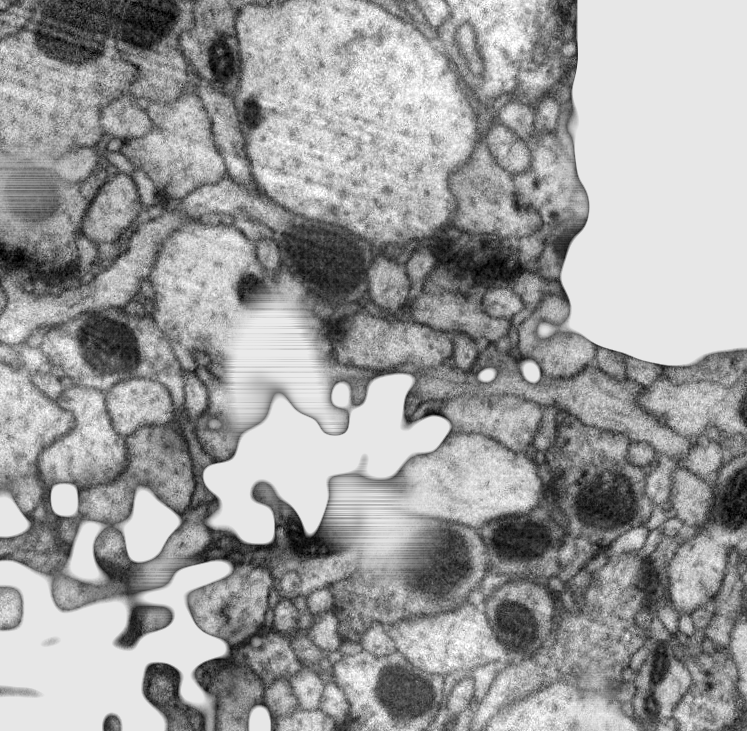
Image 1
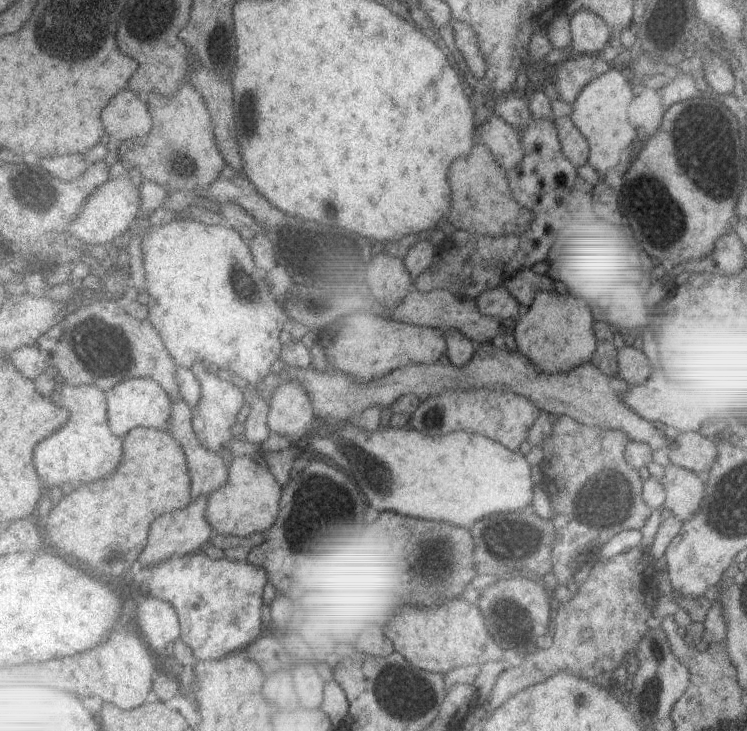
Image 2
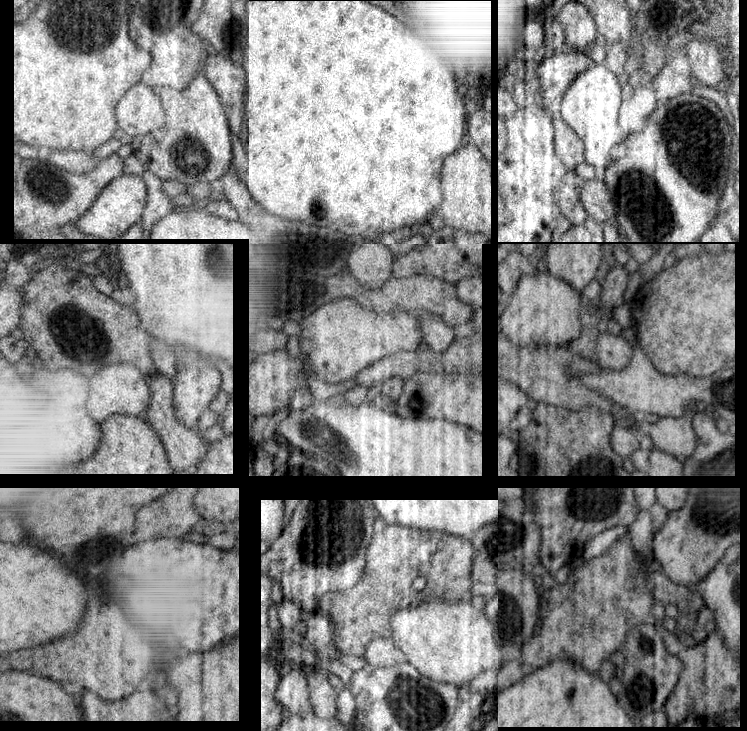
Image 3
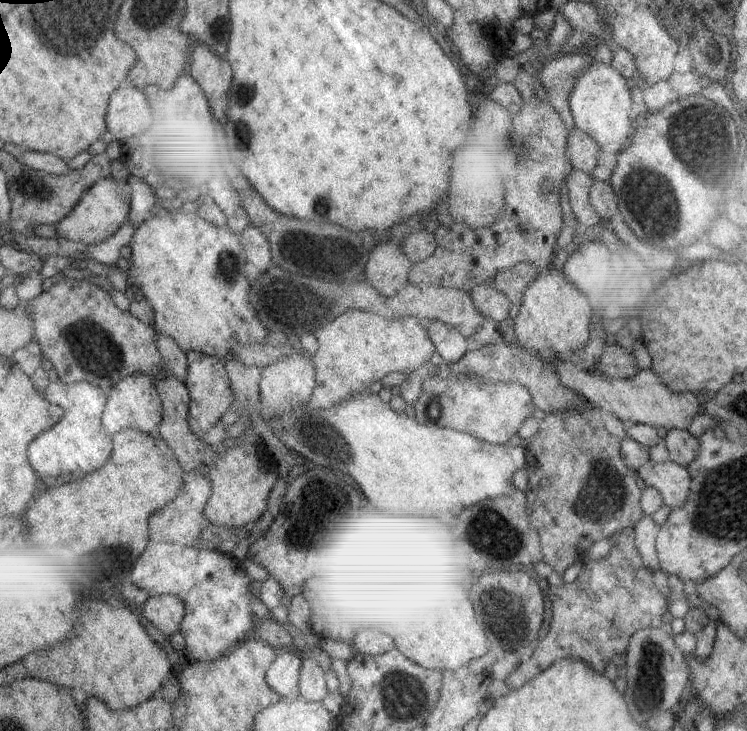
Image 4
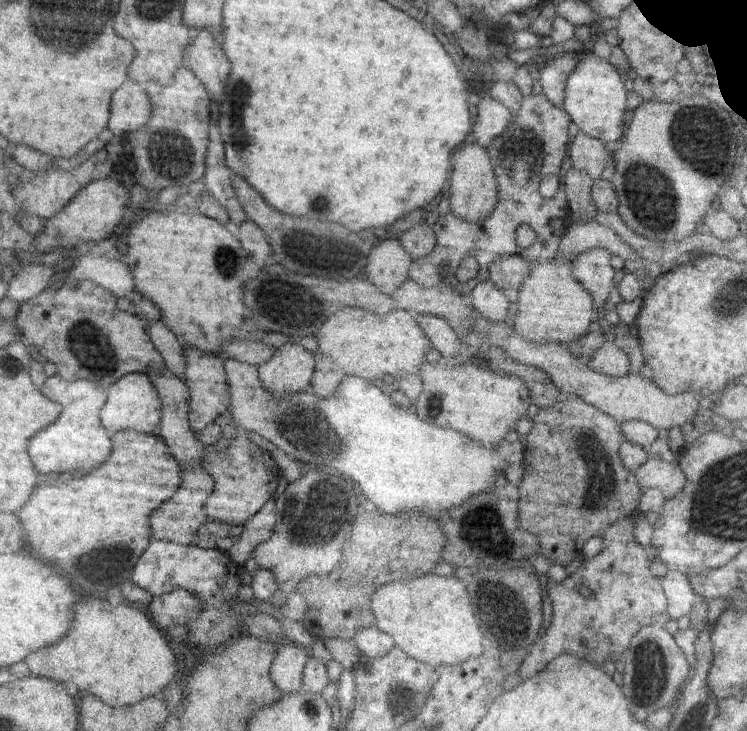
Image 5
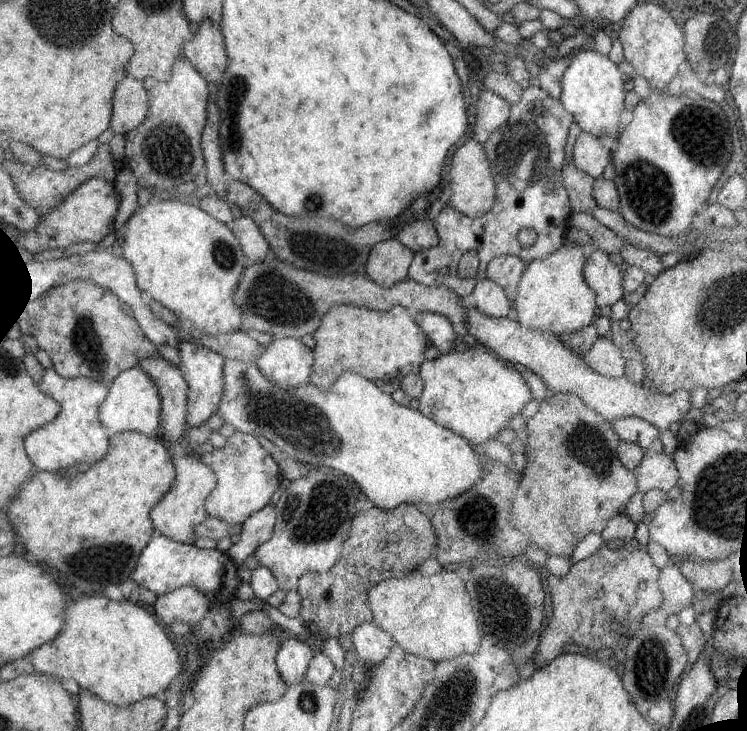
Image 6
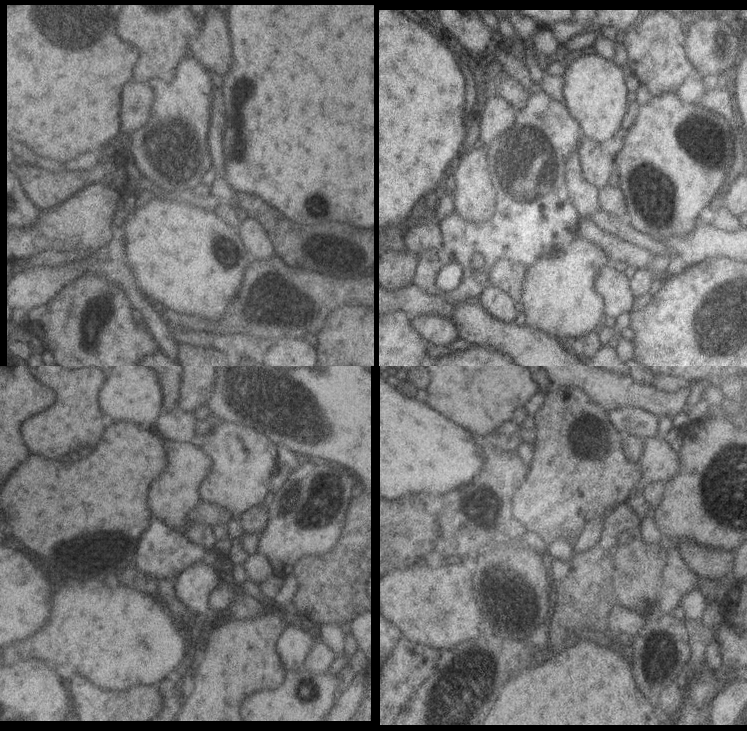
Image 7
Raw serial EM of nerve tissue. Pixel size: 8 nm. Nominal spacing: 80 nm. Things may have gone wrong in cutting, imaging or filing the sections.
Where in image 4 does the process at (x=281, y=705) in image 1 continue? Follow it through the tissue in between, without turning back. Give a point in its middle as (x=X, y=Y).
(x=285, y=675)

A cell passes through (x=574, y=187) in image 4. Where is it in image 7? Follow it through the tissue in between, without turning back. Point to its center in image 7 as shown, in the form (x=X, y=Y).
(x=585, y=197)

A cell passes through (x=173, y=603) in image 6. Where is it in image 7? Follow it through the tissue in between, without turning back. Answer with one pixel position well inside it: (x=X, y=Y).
(x=194, y=589)

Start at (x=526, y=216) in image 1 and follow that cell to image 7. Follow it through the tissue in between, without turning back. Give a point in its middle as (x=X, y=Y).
(x=475, y=197)

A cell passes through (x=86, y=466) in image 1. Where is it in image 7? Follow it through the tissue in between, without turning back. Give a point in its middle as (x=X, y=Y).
(x=75, y=422)

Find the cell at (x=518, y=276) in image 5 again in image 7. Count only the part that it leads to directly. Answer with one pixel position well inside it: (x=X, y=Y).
(x=506, y=275)

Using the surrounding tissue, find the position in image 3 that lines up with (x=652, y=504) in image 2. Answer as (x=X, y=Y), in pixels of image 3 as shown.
(x=645, y=499)

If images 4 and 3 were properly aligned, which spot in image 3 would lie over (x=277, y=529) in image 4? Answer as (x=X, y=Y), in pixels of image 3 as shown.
(x=289, y=541)

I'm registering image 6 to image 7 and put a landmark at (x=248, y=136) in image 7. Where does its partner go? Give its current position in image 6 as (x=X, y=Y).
(x=241, y=131)

